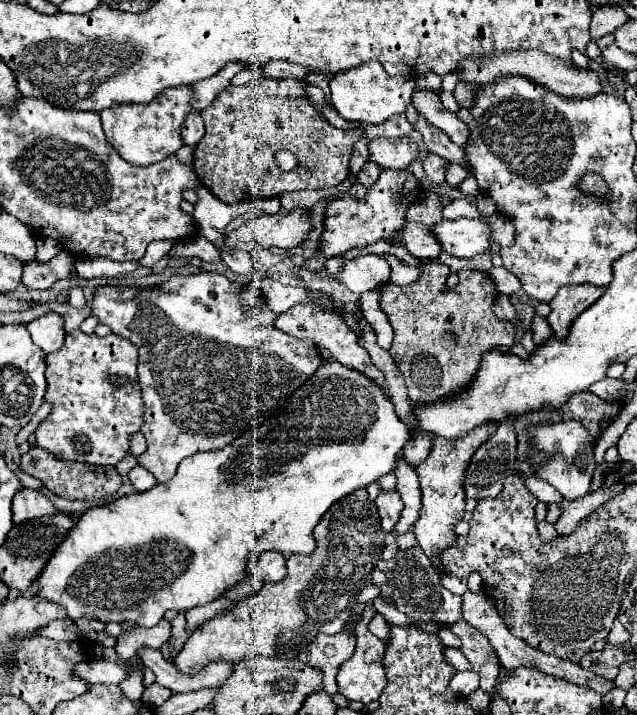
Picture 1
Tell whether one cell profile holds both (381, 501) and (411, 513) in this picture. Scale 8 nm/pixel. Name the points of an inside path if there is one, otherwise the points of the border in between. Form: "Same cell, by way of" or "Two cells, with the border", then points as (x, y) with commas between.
Two cells, with the border (393, 532), (396, 522), (400, 519), (400, 514), (404, 509), (404, 503), (402, 502), (400, 495), (398, 494), (398, 492), (396, 492), (395, 489)

